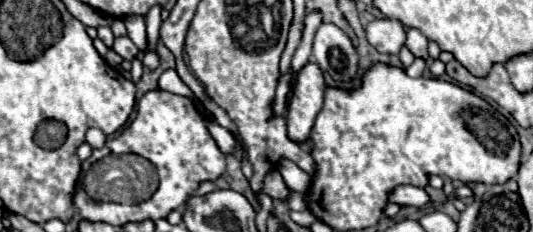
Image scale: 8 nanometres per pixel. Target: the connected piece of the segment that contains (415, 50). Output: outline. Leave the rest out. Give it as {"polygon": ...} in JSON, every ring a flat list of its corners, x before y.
{"polygon":[[408,28,408,40,406,40,406,46,408,46,408,50,410,50,416,58,424,58,426,62,432,62,432,58,428,56,428,50,426,50,428,40,426,40,426,36,424,36,420,30]]}

